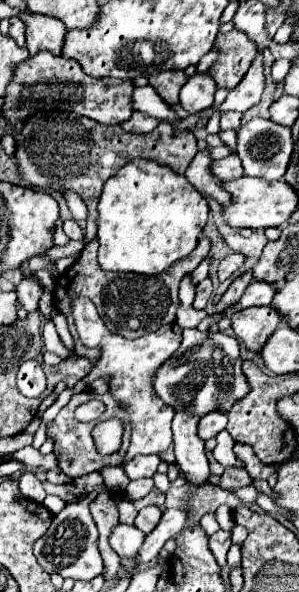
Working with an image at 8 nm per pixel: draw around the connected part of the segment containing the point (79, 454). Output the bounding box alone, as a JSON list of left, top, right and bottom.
[48,391,130,479]

